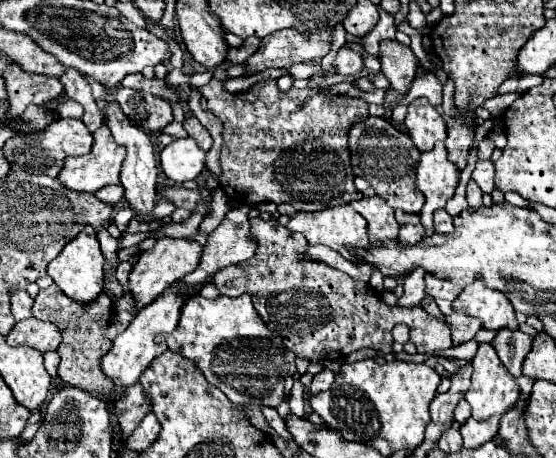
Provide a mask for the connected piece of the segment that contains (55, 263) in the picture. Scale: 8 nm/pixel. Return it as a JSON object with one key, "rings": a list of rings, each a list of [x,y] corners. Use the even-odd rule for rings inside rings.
{"rings":[[[85,227],[73,241],[65,245],[65,249],[49,263],[47,275],[55,281],[55,285],[71,299],[89,303],[103,291],[103,253],[99,249],[99,241],[93,227]]]}

